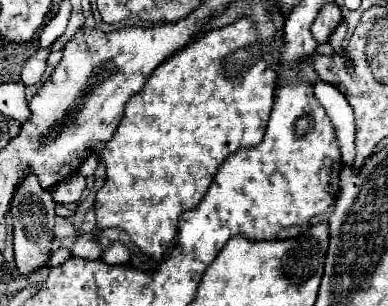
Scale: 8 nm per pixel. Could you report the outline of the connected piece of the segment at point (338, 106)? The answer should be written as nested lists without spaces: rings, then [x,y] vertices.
[[[319,80],[315,84],[315,96],[325,108],[327,116],[333,120],[341,144],[343,164],[353,166],[355,160],[355,124],[353,124],[353,108],[345,100],[345,96],[339,92],[337,86]]]

